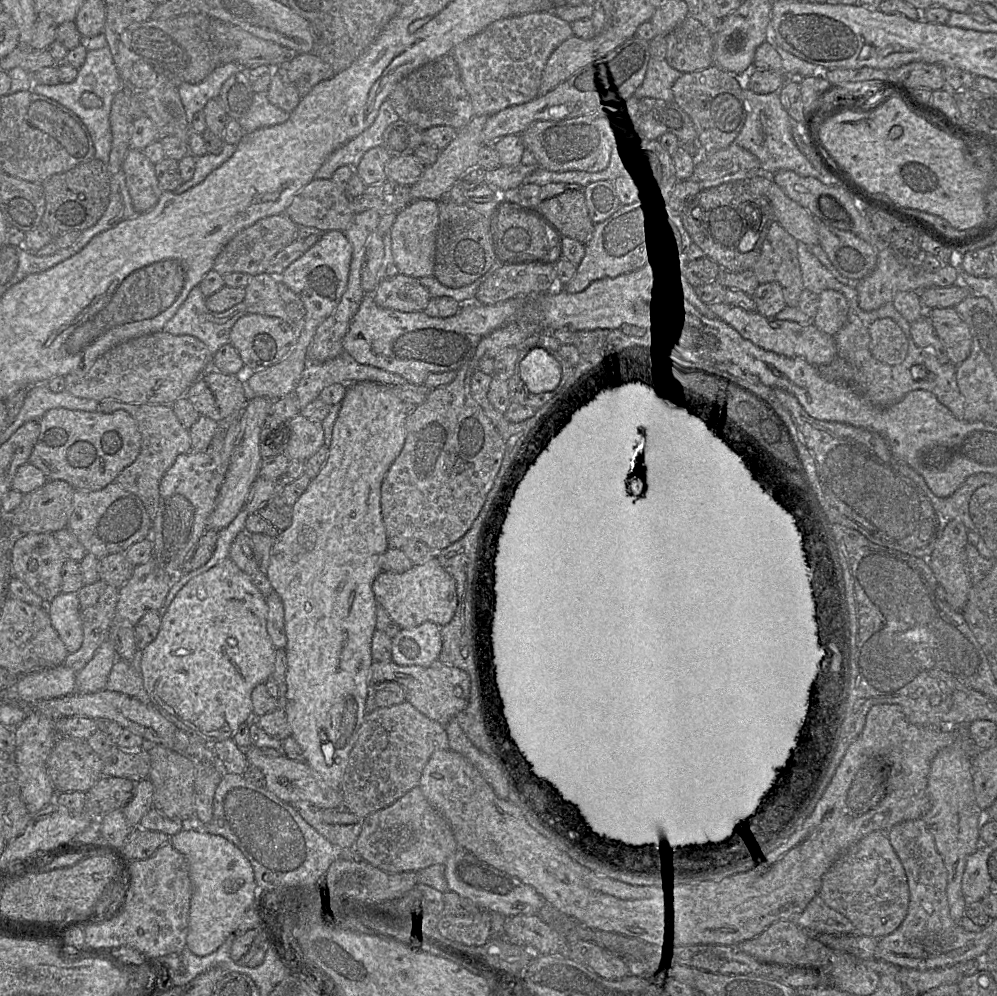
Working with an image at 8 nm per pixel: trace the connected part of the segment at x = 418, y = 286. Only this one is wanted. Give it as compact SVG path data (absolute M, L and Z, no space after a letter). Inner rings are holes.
M401 273L380 281L373 298L378 306L401 312L423 311L431 300L419 279Z

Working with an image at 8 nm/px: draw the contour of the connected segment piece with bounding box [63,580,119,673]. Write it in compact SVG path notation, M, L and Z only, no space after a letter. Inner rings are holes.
M103 580L84 585L78 592L79 612L82 621L83 642L74 653L69 653L64 660L64 665L78 673L93 658L101 644L110 637L110 625L114 617L119 599L119 588L116 588Z

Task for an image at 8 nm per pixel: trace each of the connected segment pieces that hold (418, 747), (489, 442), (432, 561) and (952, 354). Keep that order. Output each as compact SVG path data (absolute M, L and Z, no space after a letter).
M408 701L388 707L377 707L373 712L365 714L357 741L350 751L340 786L343 808L364 819L369 814L390 806L419 785L422 770L432 753L447 749L449 741L445 726L426 717Z
M471 360L462 365L456 371L456 377L452 382L445 386L430 389L426 400L422 404L417 405L415 411L406 417L406 439L404 446L398 457L391 464L381 485L381 512L389 548L401 549L411 539L424 542L433 551L440 551L448 547L460 539L471 527L485 501L487 493L493 485L505 453L505 442L492 421L471 395L470 383L474 369L477 368L472 366Z
M436 553L423 564L413 565L403 573L381 571L372 584L375 599L389 614L390 618L401 629L414 628L426 621L431 621L440 627L448 624L457 608L457 593L454 578L440 565Z
M954 307L926 310L935 333L944 345L950 363L959 365L970 355L972 336Z

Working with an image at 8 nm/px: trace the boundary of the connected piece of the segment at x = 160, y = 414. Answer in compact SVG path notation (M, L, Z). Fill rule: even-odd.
M105 399L99 402L99 410L104 413L125 410L137 422L141 433L140 452L136 460L124 468L114 482L138 496L152 520L158 507L159 486L163 476L177 456L191 451L189 430L181 425L171 404L124 403L115 399Z

